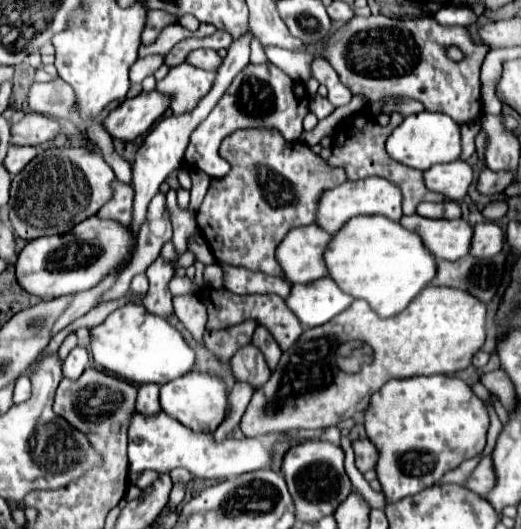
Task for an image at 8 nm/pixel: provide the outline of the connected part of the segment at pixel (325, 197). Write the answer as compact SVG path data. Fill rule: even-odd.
M371 176L371 178L363 178L363 180L355 180L355 182L345 182L337 188L325 190L319 196L319 210L315 216L315 224L323 230L327 230L329 234L335 234L349 218L359 216L359 214L383 214L385 218L393 218L399 220L403 216L401 212L401 192L395 184Z

